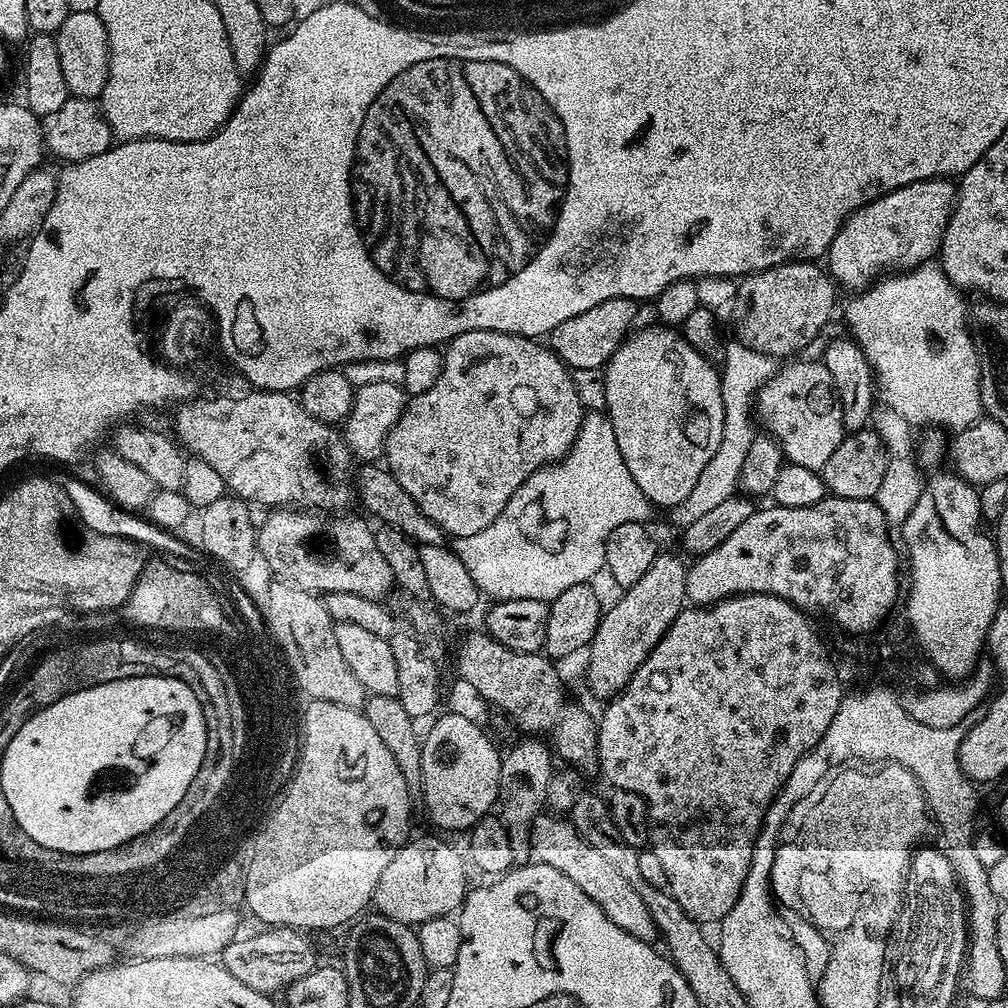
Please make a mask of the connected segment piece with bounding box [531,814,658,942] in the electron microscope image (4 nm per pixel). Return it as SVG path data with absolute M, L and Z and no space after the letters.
M541 814L537 817L532 828L531 859L558 870L558 874L566 874L566 878L570 878L570 882L574 882L574 886L590 898L590 902L600 907L614 926L622 926L626 934L634 934L634 938L649 942L657 939L656 923L654 918L650 918L650 910L646 910L646 902L642 902L642 894L626 882L625 875L578 832L570 819L560 814Z

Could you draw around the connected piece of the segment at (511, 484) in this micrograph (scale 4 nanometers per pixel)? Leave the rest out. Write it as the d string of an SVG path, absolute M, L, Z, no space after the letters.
M470 330L448 341L443 353L442 375L438 377L436 385L431 390L426 390L426 394L411 397L405 403L404 412L398 418L394 430L390 430L386 449L386 467L398 482L398 486L402 486L402 490L406 490L406 494L410 494L414 502L418 502L422 514L426 514L426 518L430 518L430 522L437 524L449 537L455 538L478 534L478 530L486 530L486 526L490 526L490 522L494 522L494 518L502 514L506 502L510 502L518 486L522 486L522 482L526 482L530 474L534 474L547 464L555 464L563 456L568 455L580 424L584 421L586 409L578 398L568 365L563 364L554 355L552 349L541 343L539 339L498 330Z

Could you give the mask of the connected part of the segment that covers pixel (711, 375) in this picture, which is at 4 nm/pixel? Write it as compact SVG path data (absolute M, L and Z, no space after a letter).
M672 326L657 327L633 331L620 341L616 353L604 365L603 411L614 426L614 438L618 438L618 450L622 450L626 470L630 470L634 482L638 482L642 494L646 494L657 509L671 510L694 490L694 482L698 482L702 470L706 470L706 462L714 458L722 442L724 411L717 365L698 354L698 350L686 342L683 331Z

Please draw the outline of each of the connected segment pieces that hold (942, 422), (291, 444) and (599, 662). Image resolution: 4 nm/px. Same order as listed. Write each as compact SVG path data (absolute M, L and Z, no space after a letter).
M929 262L920 264L917 268L910 268L903 272L885 275L876 281L875 284L857 291L856 296L848 304L844 316L848 319L847 331L851 333L861 350L866 354L866 358L872 367L872 374L876 377L876 387L879 395L882 397L883 403L890 409L894 410L894 414L900 414L902 418L906 418L906 422L913 426L939 426L952 428L951 431L957 432L970 426L976 420L981 419L983 408L981 406L981 368L978 362L977 350L973 346L971 331L968 325L968 306L964 304L960 298L961 293L955 289L952 283L946 278L940 269L939 263Z
M268 392L264 396L248 396L248 400L239 400L238 402L216 400L208 404L192 404L192 408L184 408L184 412L180 410L175 412L174 420L176 421L176 432L174 431L175 439L189 453L192 451L191 455L195 459L204 460L206 466L214 466L214 470L218 470L218 474L222 474L224 487L231 495L239 496L240 499L247 500L253 505L272 504L268 506L295 506L300 510L319 510L324 514L336 514L341 510L347 509L344 507L351 502L352 498L354 500L354 457L352 451L349 450L343 435L333 425L324 424L318 418L314 418L300 405L299 399L295 395L286 392Z
M661 551L654 558L650 570L646 570L646 574L642 574L642 578L638 578L638 582L634 582L634 586L623 589L619 593L620 601L609 612L607 609L601 615L598 630L586 649L588 684L592 687L594 695L604 696L603 698L618 695L634 674L634 670L638 670L638 666L642 666L642 662L646 662L650 650L654 650L654 646L666 634L666 630L672 625L674 618L678 618L678 614L686 607L684 591L687 577L686 564L683 564L674 553Z

